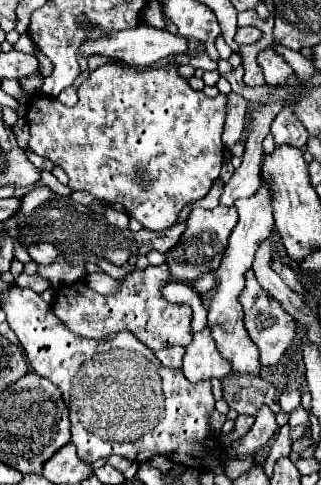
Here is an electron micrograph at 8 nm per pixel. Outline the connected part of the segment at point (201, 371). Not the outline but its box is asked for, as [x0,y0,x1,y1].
[181,327,231,383]

